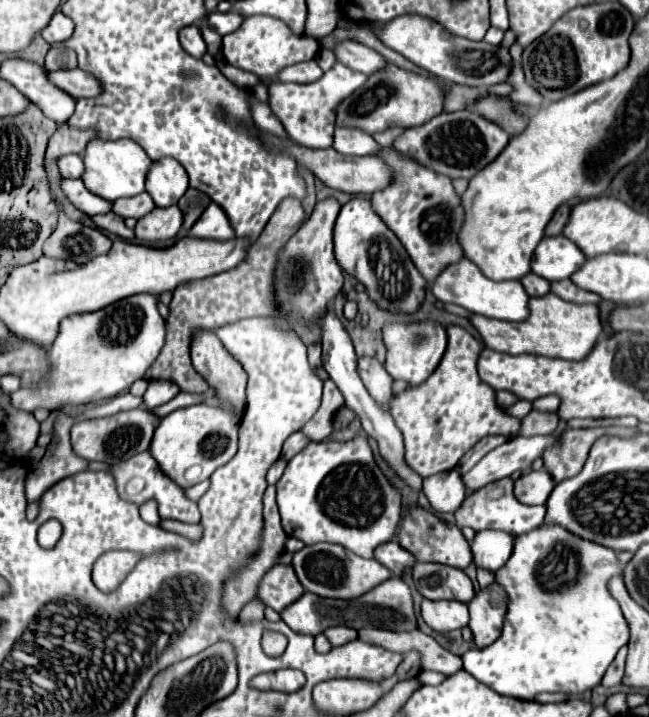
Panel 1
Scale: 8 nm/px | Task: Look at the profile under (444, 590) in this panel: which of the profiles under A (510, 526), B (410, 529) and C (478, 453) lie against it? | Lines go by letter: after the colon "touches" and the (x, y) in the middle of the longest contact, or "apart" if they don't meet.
A: apart
B: touches (442, 563)
C: apart

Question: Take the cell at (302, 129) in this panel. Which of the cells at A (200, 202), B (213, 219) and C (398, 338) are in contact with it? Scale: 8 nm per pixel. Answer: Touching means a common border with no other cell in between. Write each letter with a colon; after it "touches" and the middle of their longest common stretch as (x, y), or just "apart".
A: apart
B: apart
C: apart

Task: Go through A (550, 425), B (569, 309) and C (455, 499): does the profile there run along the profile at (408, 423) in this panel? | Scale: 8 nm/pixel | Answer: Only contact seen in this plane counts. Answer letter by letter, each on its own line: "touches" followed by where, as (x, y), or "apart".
A: touches (520, 427)
B: touches (483, 341)
C: touches (439, 472)

